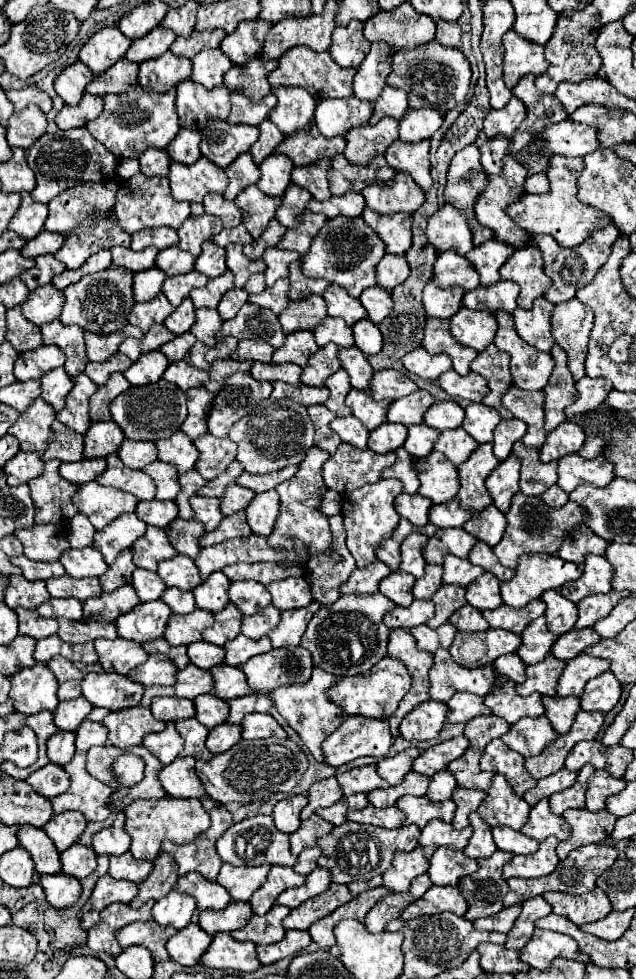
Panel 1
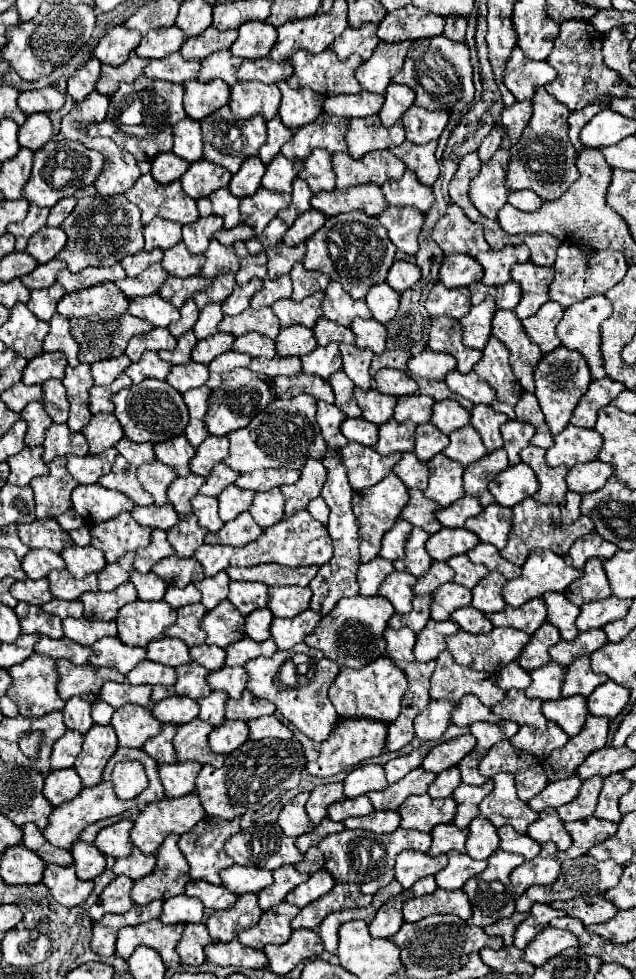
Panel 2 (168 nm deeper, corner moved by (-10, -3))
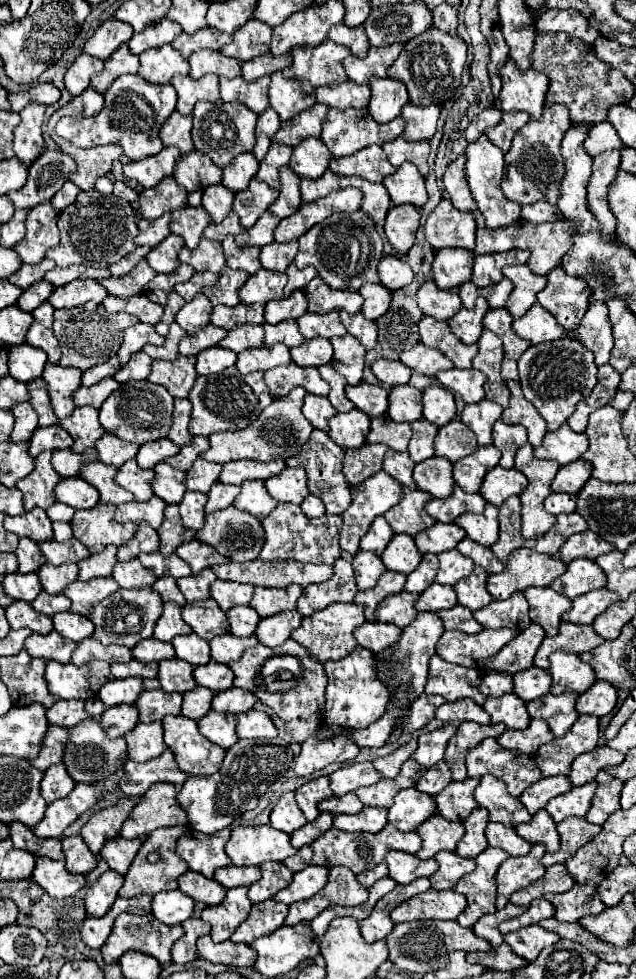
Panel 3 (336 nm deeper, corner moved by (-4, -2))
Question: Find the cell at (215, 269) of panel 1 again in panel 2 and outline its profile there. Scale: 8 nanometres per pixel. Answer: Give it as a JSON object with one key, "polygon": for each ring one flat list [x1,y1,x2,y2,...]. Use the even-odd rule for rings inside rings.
{"polygon":[[211,239,207,251,205,251,205,263,199,271,203,277,213,279,219,273,237,273,239,271,239,257,235,255,233,247,225,247]]}

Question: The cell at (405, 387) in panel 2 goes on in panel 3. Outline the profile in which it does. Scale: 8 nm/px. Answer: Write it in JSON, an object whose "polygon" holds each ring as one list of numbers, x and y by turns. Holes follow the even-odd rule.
{"polygon":[[377,360,371,366,373,374,377,376,377,380,381,382,383,388,393,388,399,384,407,384,411,370,401,364,401,362,393,362,393,360]]}

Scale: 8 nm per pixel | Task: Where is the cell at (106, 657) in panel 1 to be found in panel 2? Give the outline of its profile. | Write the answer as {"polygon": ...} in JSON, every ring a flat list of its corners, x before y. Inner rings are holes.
{"polygon":[[103,637,95,641,91,647,93,653,89,657,89,663,95,667,117,667,123,675,127,675,137,663,145,661,145,649,143,647,129,647,119,643,115,637]]}

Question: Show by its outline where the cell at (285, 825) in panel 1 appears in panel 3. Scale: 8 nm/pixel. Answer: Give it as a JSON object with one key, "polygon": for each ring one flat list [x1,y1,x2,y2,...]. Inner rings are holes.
{"polygon":[[295,792,283,794,281,800,277,802,277,806,271,812,271,824,269,826,291,834,291,832,295,832,297,828,301,828,305,824,307,824,307,820,305,820,305,816,301,814,301,810,295,802]]}

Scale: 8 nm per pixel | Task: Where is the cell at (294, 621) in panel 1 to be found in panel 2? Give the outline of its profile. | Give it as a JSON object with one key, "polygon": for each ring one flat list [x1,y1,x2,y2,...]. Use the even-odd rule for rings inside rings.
{"polygon":[[311,609,299,613,291,619,273,619,271,639,277,643,279,649,291,649,299,641,303,641,303,635,307,635,315,629,319,619,321,619,321,615]]}

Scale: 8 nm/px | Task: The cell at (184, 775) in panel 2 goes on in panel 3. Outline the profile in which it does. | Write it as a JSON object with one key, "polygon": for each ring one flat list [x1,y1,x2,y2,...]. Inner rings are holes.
{"polygon":[[165,750,159,758,147,760,143,764,129,760,125,764,125,772,129,774,129,780,121,782,121,790,127,796,145,796,147,790,157,782,183,784,187,780,187,774,179,770,171,750]]}

